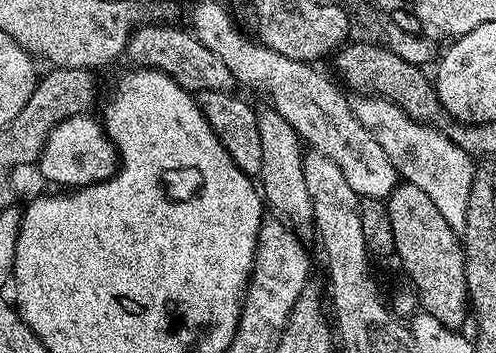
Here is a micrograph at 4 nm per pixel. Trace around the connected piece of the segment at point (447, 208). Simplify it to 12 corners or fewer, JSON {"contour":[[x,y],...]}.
{"contour":[[377,94],[354,103],[397,174],[451,227],[477,164],[443,130]]}

